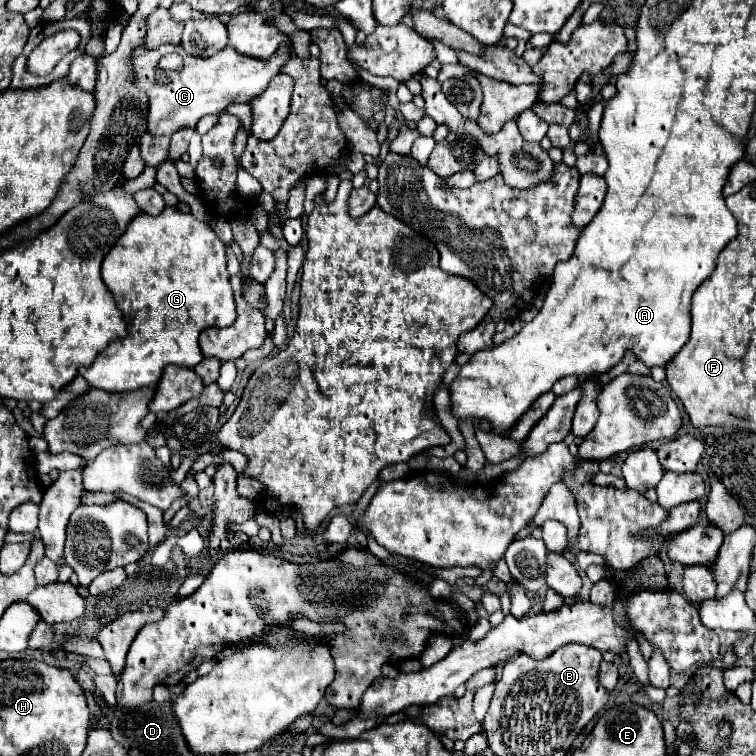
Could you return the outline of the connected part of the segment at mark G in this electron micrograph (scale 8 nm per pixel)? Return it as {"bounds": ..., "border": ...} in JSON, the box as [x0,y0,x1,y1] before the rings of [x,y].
{"bounds":[79,206,235,392],"border":[[[167,206],[155,218],[149,214],[139,214],[131,220],[127,232],[111,248],[101,266],[101,276],[115,296],[117,308],[125,316],[129,338],[113,340],[103,352],[97,354],[91,366],[79,368],[79,374],[87,380],[87,384],[107,392],[129,392],[157,384],[163,368],[169,364],[187,368],[197,366],[203,360],[203,354],[199,352],[199,334],[205,328],[225,328],[235,322],[235,300],[225,262],[225,244],[205,222],[195,220],[193,214],[183,214],[177,208]]]}

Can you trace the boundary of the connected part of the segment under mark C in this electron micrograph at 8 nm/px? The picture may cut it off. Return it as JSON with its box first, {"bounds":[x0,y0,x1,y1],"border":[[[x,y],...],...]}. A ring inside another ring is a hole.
{"bounds":[133,40,291,136],"border":[[[291,40],[283,42],[269,60],[243,56],[243,54],[235,52],[235,48],[231,48],[231,46],[219,50],[211,58],[193,58],[187,52],[183,52],[183,46],[173,46],[173,44],[161,46],[159,50],[137,48],[133,52],[135,84],[139,88],[145,88],[145,92],[149,96],[149,132],[153,136],[171,136],[173,132],[177,132],[181,128],[195,128],[203,116],[219,114],[233,102],[253,100],[255,96],[265,92],[271,78],[275,74],[279,74],[281,66],[289,58],[291,58]],[[171,52],[181,54],[185,60],[185,66],[181,72],[167,72],[167,78],[171,78],[167,84],[157,84],[155,70],[157,70],[159,58],[165,54],[171,54]]]}

